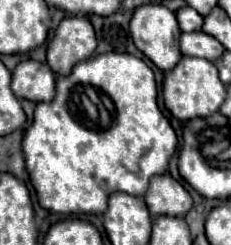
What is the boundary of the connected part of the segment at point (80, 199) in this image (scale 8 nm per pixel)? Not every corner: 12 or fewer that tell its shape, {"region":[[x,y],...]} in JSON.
{"region":[[102,53],[38,103],[22,151],[38,203],[144,195],[178,137],[152,69]]}

